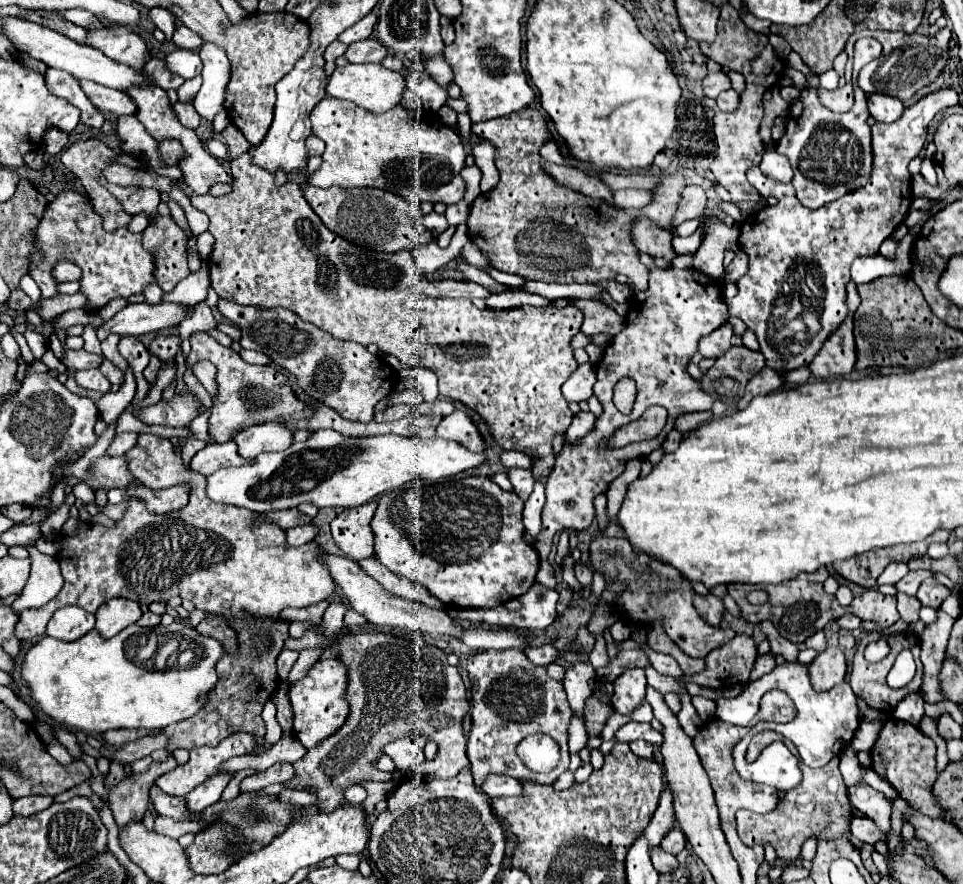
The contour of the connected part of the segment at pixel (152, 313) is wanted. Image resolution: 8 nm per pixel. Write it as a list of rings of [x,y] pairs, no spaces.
[[[130,303],[118,311],[110,321],[98,329],[98,339],[104,341],[110,333],[116,335],[142,335],[150,331],[160,331],[176,327],[180,321],[192,315],[192,307],[184,303]]]

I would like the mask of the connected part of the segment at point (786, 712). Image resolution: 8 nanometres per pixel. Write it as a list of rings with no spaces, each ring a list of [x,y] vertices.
[[[768,691],[764,697],[762,697],[762,703],[760,703],[760,711],[756,715],[756,719],[750,723],[756,725],[758,721],[776,721],[776,723],[788,723],[792,721],[796,715],[794,711],[794,703],[790,703],[790,697],[784,693],[784,691]]]

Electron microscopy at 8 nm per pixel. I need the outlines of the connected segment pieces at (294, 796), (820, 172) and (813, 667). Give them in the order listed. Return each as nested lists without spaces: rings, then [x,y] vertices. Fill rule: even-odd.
[[[286,789],[276,795],[279,801],[286,803],[292,803],[292,805],[298,805],[301,807],[311,807],[316,804],[317,797],[315,794],[311,794],[306,791],[297,791],[294,789]]]
[[[808,87],[790,107],[788,115],[786,133],[778,141],[778,153],[790,159],[794,171],[792,185],[804,207],[820,209],[848,191],[866,185],[872,171],[872,137],[866,123],[870,115],[866,107],[866,93],[862,89],[856,91],[856,103],[850,111],[832,113],[820,103],[816,89]]]
[[[828,647],[808,667],[810,667],[810,683],[814,683],[814,691],[828,691],[830,687],[842,683],[846,677],[846,659],[840,647]]]

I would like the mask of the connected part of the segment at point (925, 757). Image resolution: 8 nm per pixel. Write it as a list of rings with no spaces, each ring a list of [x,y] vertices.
[[[886,721],[880,737],[872,749],[872,768],[878,775],[882,775],[894,789],[898,789],[898,795],[906,799],[908,803],[920,803],[920,811],[928,817],[942,817],[946,811],[934,803],[932,785],[936,781],[936,745],[932,739],[928,739],[924,733],[920,733],[916,727],[912,727],[906,721]]]

